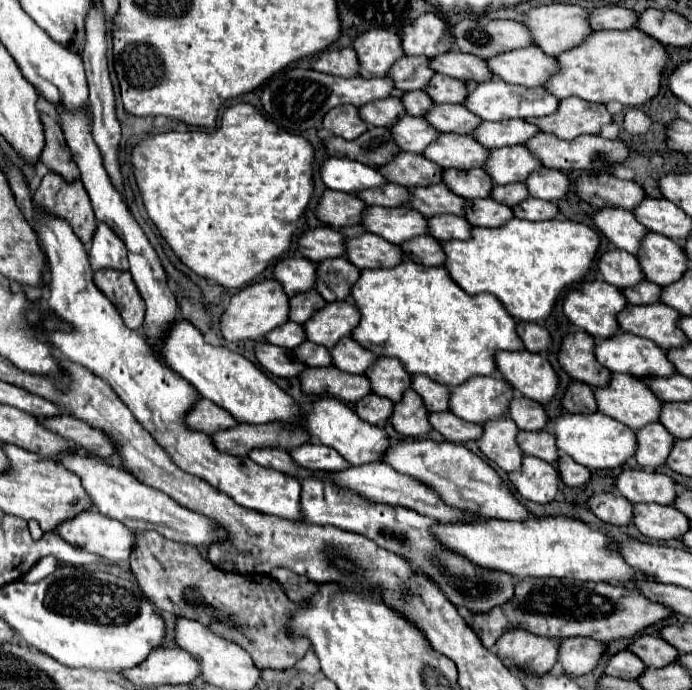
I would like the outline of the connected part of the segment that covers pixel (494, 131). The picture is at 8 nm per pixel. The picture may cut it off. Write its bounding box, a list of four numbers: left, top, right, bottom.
[471,120,541,148]

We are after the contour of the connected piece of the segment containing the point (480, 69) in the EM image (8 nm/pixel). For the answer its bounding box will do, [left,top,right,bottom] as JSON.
[431,50,495,82]

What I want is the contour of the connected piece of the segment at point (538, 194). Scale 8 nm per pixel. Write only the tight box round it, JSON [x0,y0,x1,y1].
[525,168,571,202]

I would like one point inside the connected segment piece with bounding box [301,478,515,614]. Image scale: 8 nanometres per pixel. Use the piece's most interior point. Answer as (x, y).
(397, 529)

